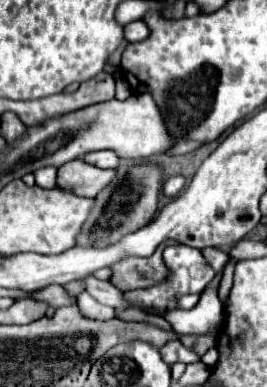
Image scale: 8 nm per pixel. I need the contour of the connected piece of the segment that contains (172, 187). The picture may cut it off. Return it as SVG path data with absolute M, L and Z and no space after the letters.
M170 176L164 182L164 194L166 196L176 196L184 186L186 186L186 178L184 176Z

